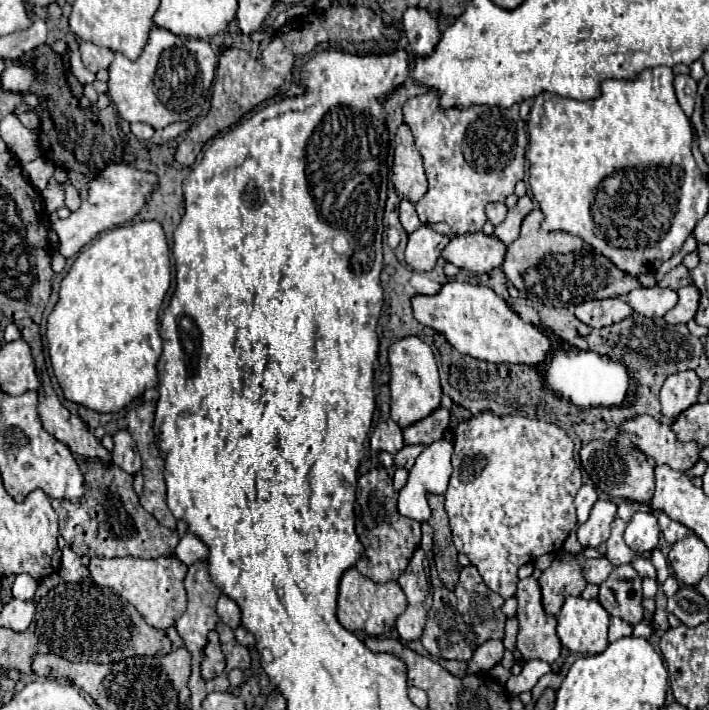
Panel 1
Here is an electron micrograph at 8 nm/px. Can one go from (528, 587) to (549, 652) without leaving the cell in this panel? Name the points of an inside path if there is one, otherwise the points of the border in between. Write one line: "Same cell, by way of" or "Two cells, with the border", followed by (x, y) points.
Same cell, by way of (541, 622), (542, 646)

